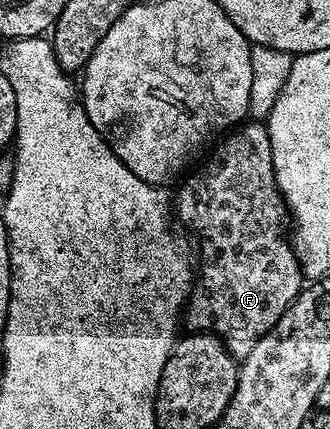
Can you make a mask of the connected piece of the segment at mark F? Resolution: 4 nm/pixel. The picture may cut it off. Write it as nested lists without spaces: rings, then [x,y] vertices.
[[[243,123],[234,131],[228,132],[226,136],[218,142],[219,146],[206,154],[207,162],[184,183],[179,189],[179,194],[173,197],[173,213],[179,221],[199,240],[199,261],[197,257],[197,276],[193,281],[191,295],[187,299],[186,306],[181,314],[181,321],[188,330],[206,331],[215,334],[223,341],[223,346],[230,351],[232,357],[242,359],[253,351],[253,347],[275,324],[285,315],[285,311],[295,302],[305,285],[305,274],[299,267],[299,259],[295,255],[292,242],[283,234],[283,220],[288,220],[289,210],[284,202],[283,196],[279,194],[279,189],[275,186],[275,172],[273,171],[273,153],[267,135],[267,126],[263,123]]]

